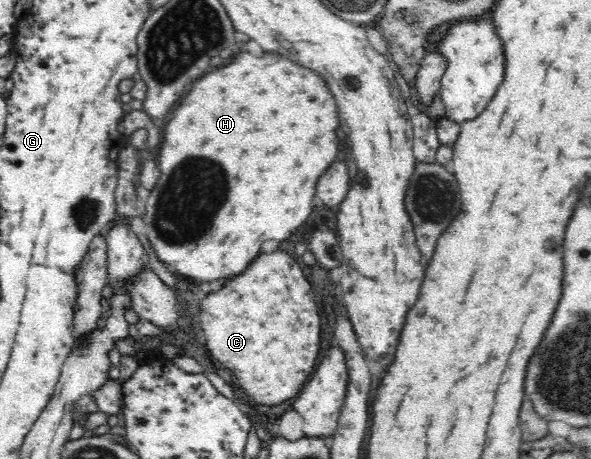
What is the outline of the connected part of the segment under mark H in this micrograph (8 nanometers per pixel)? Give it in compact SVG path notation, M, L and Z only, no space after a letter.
M242 48L237 50L238 56L228 66L206 74L204 78L196 80L192 94L186 98L186 102L172 112L172 118L168 122L165 132L161 134L162 148L160 148L161 176L156 188L150 191L147 201L142 204L144 233L151 242L152 248L164 264L172 264L173 272L180 272L184 276L190 276L194 280L216 280L222 276L236 276L240 274L260 252L260 244L266 240L286 240L290 238L312 214L312 198L316 196L316 184L320 176L330 168L332 162L338 160L340 150L340 112L334 96L330 94L330 86L326 84L324 76L316 74L310 68L298 66L294 60L286 58L280 52L266 52L262 56L252 56Z

